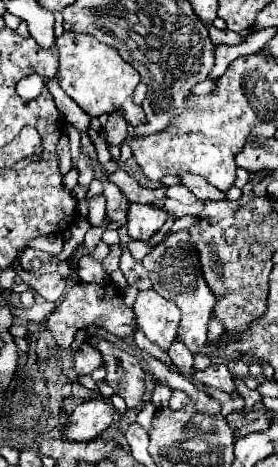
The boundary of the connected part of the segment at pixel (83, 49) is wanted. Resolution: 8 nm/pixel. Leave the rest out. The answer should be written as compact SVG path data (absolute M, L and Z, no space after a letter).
M63 32L61 36L55 38L55 44L61 52L59 70L55 78L59 80L59 86L67 92L67 96L71 96L89 116L101 116L113 110L125 110L125 118L129 118L129 124L133 128L145 124L143 108L135 106L131 100L131 94L141 78L137 70L129 62L125 62L113 46L99 42L91 34L79 34L79 32Z

